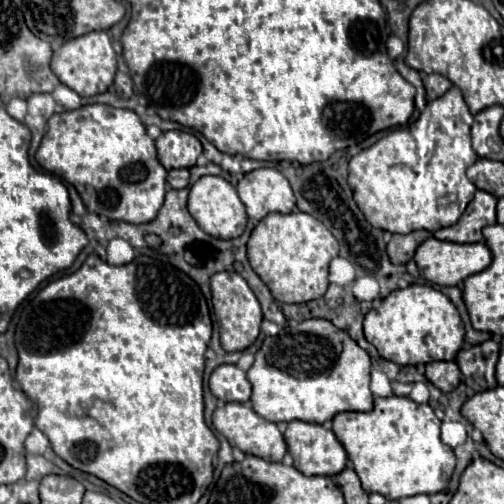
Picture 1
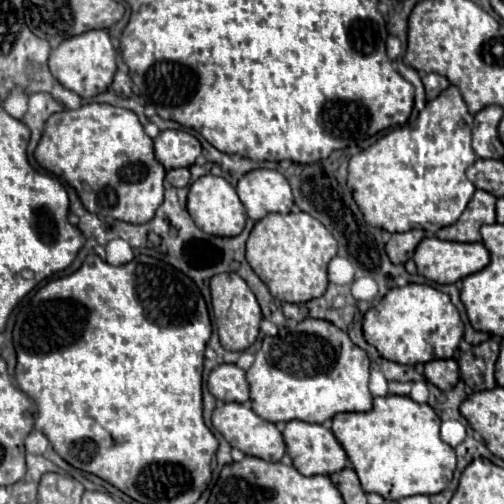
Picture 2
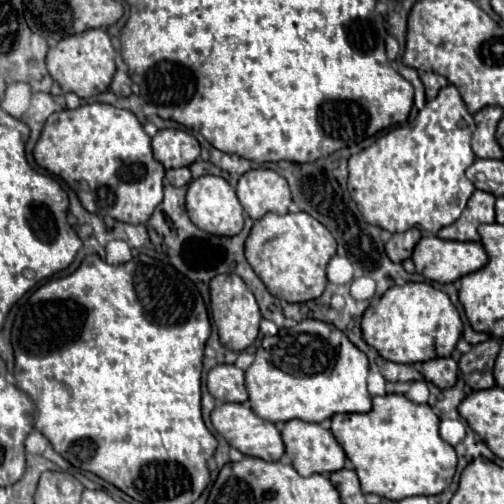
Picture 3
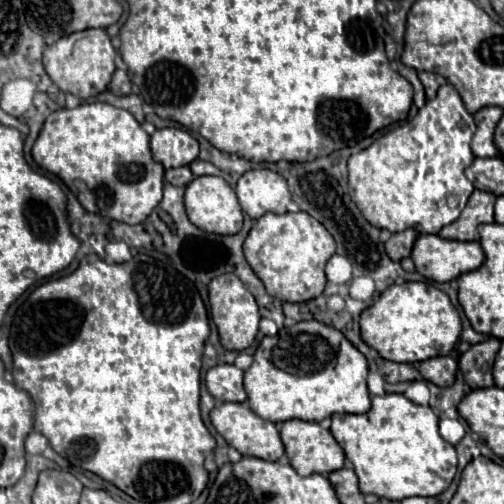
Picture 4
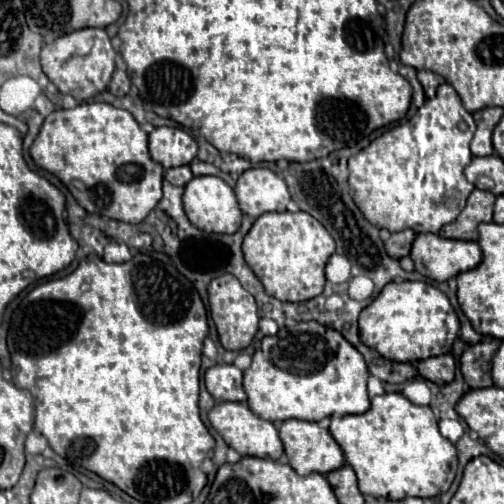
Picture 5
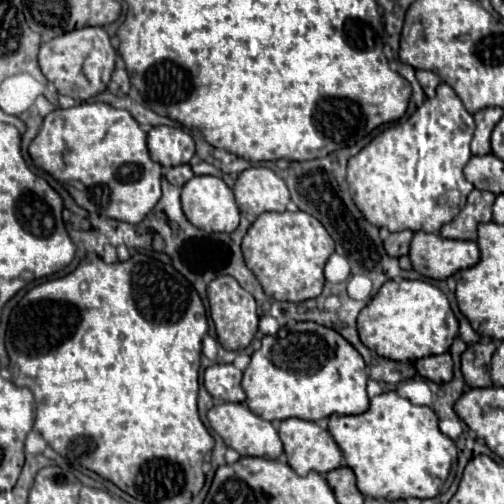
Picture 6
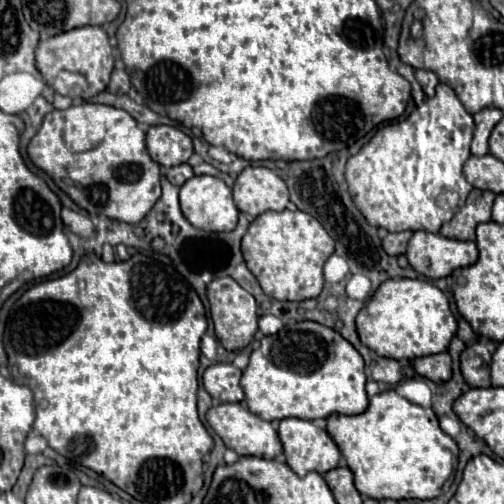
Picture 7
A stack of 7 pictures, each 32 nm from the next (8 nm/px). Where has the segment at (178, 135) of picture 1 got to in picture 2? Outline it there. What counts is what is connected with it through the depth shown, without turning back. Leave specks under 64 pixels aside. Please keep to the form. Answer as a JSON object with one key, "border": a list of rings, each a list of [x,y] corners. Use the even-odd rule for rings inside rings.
{"border":[[[162,130],[154,138],[154,156],[166,170],[192,166],[200,152],[200,142],[184,130]]]}

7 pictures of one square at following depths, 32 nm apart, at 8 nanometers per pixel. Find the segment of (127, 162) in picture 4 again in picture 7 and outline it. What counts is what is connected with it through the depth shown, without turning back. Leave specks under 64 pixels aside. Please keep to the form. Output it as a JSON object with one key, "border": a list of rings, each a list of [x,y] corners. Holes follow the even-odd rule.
{"border":[[[82,102],[66,110],[52,110],[30,140],[28,156],[34,166],[44,170],[62,192],[92,216],[104,214],[120,222],[138,224],[160,198],[160,166],[148,156],[144,132],[128,112],[112,106]]]}

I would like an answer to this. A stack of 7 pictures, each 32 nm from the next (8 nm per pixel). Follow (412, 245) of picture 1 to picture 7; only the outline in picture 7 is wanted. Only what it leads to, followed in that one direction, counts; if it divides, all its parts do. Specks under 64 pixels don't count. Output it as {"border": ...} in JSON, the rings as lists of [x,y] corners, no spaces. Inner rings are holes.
{"border":[[[406,230],[406,232],[398,232],[398,234],[388,234],[384,240],[382,240],[382,248],[390,254],[390,256],[400,256],[400,254],[406,254],[406,246],[412,238],[412,232]]]}

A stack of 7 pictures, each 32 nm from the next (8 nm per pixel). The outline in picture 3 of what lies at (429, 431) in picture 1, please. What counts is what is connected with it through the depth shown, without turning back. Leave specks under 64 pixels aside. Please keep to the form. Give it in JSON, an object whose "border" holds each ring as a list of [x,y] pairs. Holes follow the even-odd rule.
{"border":[[[386,394],[372,398],[372,410],[366,414],[334,414],[332,434],[352,462],[364,494],[378,494],[386,500],[402,500],[408,496],[440,494],[456,472],[456,452],[438,434],[440,418],[428,404],[416,404],[402,394]]]}

